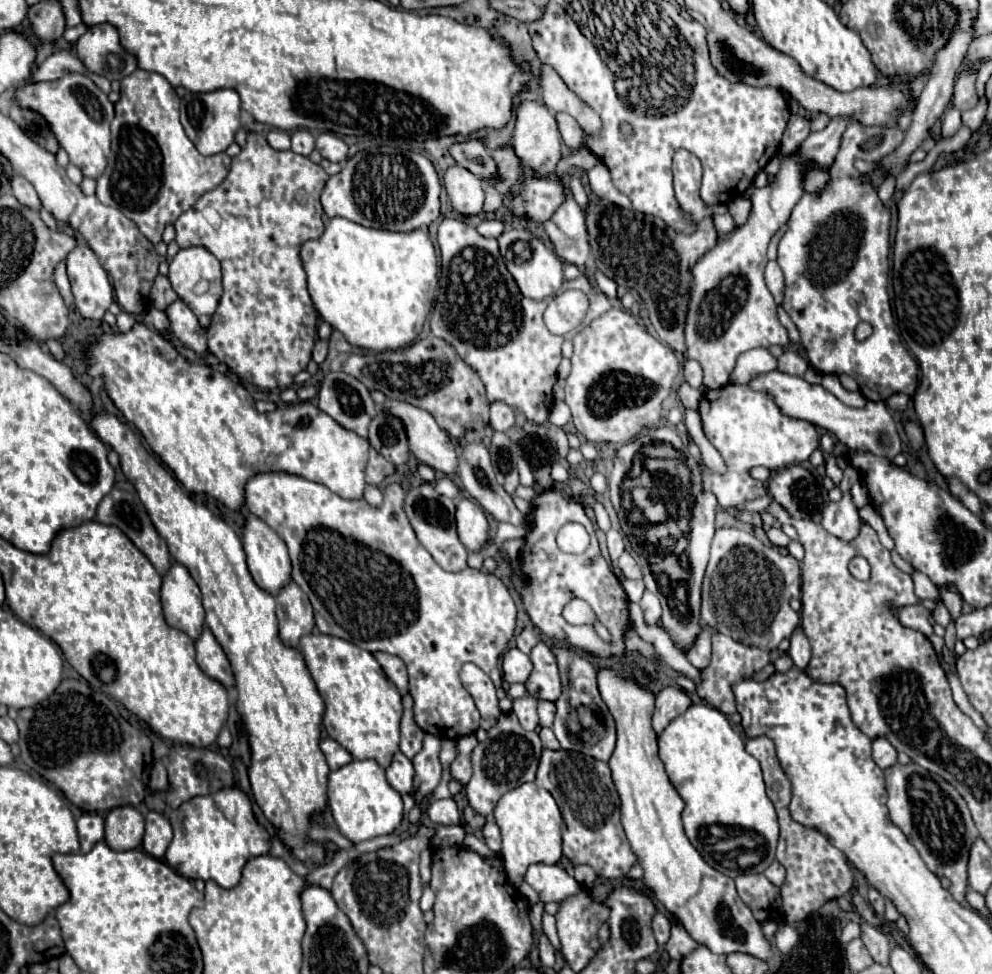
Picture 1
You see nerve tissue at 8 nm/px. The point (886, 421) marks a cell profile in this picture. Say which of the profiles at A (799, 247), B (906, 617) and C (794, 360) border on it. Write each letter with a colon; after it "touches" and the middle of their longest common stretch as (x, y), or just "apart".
A: touches (876, 401)
B: apart
C: touches (790, 374)

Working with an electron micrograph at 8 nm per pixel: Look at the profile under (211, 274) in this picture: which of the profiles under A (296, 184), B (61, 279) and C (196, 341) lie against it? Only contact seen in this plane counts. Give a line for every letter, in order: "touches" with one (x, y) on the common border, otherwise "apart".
A: touches (221, 276)
B: apart
C: touches (192, 312)

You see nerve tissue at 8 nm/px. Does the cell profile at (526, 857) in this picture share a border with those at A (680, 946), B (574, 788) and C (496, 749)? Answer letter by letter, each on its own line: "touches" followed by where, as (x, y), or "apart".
A: apart
B: touches (558, 810)
C: touches (510, 790)

